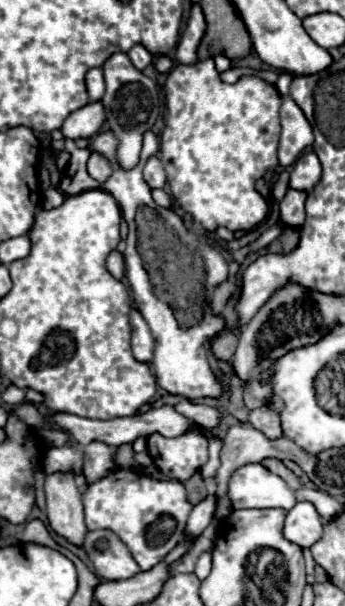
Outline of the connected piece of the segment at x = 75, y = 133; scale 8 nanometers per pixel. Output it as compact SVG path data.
M88 103L82 109L70 113L70 117L62 125L62 133L66 139L90 139L98 133L100 125L104 123L104 109L102 103Z

